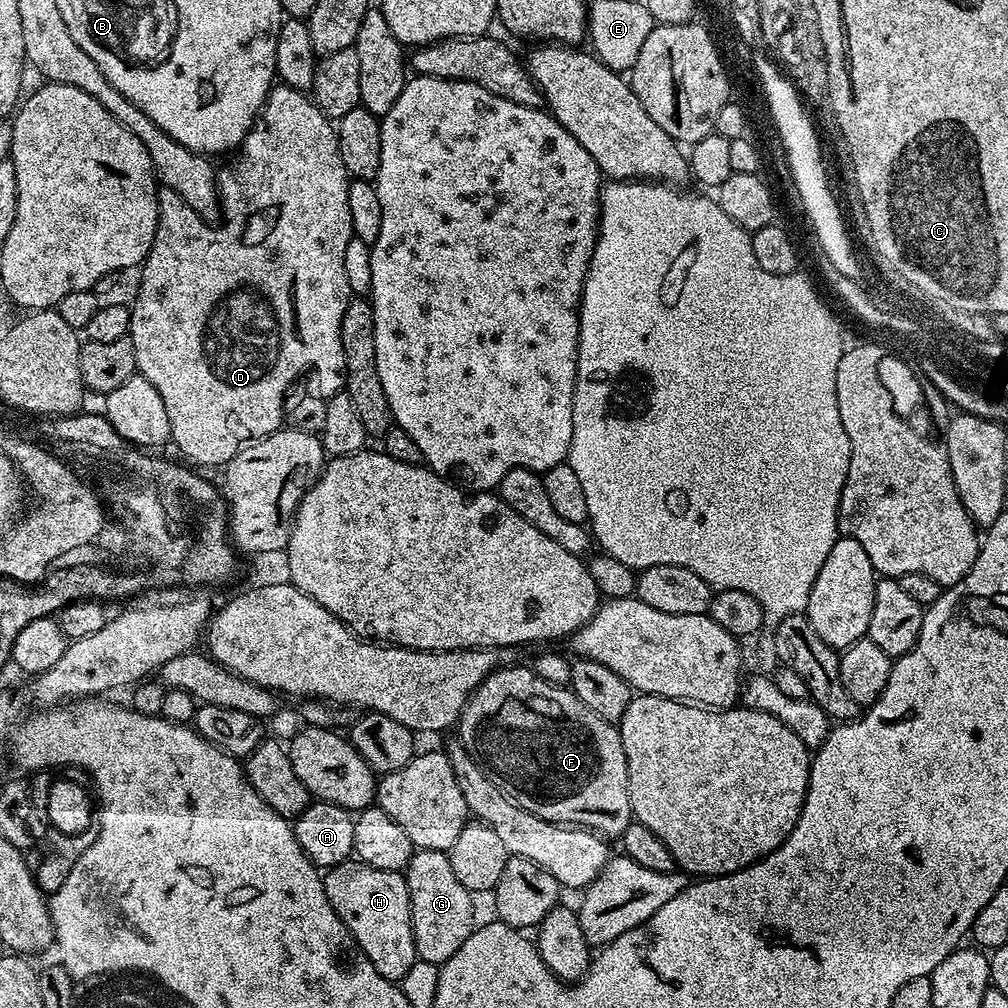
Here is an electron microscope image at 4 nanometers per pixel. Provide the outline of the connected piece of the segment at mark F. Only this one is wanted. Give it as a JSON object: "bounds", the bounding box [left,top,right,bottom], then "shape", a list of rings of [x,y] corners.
{"bounds":[458,666,634,838],"shape":[[[501,666],[490,673],[484,681],[472,691],[468,704],[460,713],[458,743],[475,758],[484,769],[485,774],[493,780],[505,794],[518,806],[522,806],[539,820],[549,820],[555,824],[567,824],[577,828],[586,828],[605,838],[623,837],[626,826],[633,823],[634,817],[630,806],[630,790],[628,789],[628,771],[626,770],[626,750],[622,750],[622,738],[619,727],[615,723],[604,720],[590,706],[586,706],[567,687],[548,684],[543,678],[536,676],[531,667]]]}

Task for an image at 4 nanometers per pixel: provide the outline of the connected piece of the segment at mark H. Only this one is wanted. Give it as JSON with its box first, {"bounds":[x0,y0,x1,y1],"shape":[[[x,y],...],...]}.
{"bounds":[323,859,418,982],"shape":[[[358,859],[343,860],[323,873],[326,898],[338,918],[350,930],[356,944],[382,974],[382,978],[399,982],[418,959],[414,930],[410,918],[410,890],[404,872],[378,870]]]}

